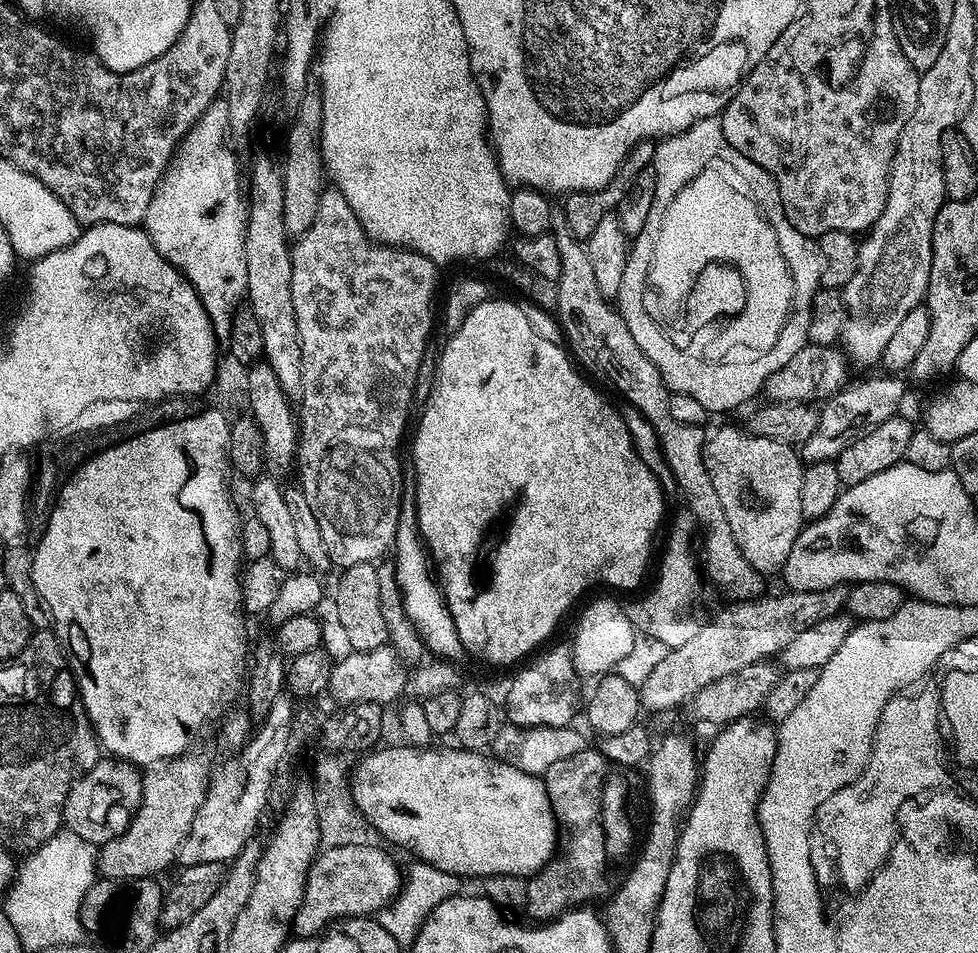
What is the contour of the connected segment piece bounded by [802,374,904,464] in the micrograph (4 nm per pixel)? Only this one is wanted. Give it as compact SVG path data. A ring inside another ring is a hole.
M880 374L877 380L866 380L853 388L846 386L823 401L814 434L802 445L803 459L813 464L823 460L835 461L842 450L846 450L846 446L850 446L850 442L858 439L863 432L869 432L874 426L897 415L904 400L904 384L900 380L903 379L896 374Z

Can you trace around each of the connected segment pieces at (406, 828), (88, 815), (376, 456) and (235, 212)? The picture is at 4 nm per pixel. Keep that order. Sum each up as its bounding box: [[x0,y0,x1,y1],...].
[[350,746,558,878],[63,758,142,845],[291,186,437,569],[143,98,248,330]]

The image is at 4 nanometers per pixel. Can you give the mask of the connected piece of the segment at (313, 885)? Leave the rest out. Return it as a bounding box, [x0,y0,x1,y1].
[294,844,402,937]

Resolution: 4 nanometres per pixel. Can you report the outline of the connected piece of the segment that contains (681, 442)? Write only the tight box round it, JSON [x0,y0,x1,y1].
[554,226,765,602]

